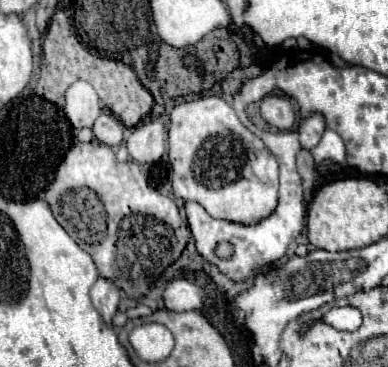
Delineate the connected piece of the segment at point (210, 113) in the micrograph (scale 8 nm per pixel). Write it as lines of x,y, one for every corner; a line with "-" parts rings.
202,96
178,104
170,114
168,156
172,164
172,192
176,198
198,202
208,214
222,220
256,224
272,214
278,202
278,164
266,144
252,134
236,116
234,108
220,96

